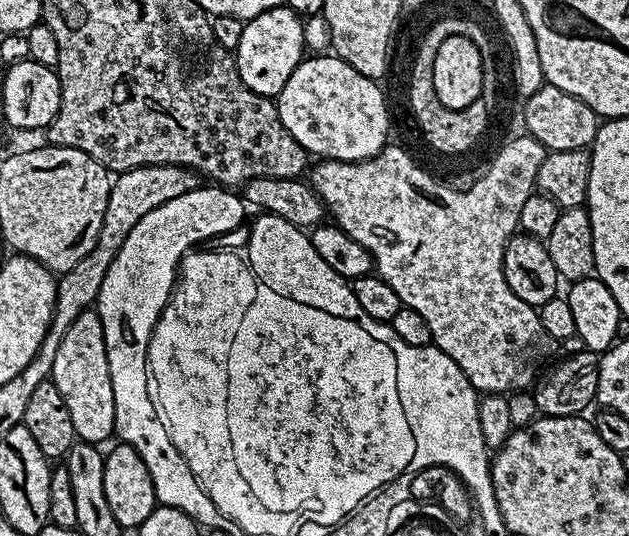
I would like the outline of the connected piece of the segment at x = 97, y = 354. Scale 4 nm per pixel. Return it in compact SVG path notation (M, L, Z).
M98 309L81 312L81 316L69 324L69 332L65 332L65 340L61 340L57 356L53 356L49 381L57 384L57 392L65 399L78 441L103 444L107 437L115 434L113 380L105 348L105 328Z

